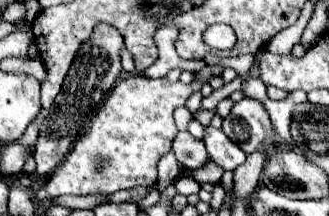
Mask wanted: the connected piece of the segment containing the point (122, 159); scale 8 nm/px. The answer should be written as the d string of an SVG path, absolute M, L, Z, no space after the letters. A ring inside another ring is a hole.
M129 75L127 79L121 79L105 97L91 127L75 141L65 163L51 173L45 185L47 193L51 197L93 193L109 195L121 189L155 185L157 161L171 151L171 143L177 135L173 109L185 105L185 101L203 85L201 79L193 79L189 85L181 81L167 83L165 79L149 79L145 75ZM99 159L107 161L101 171L95 169Z

